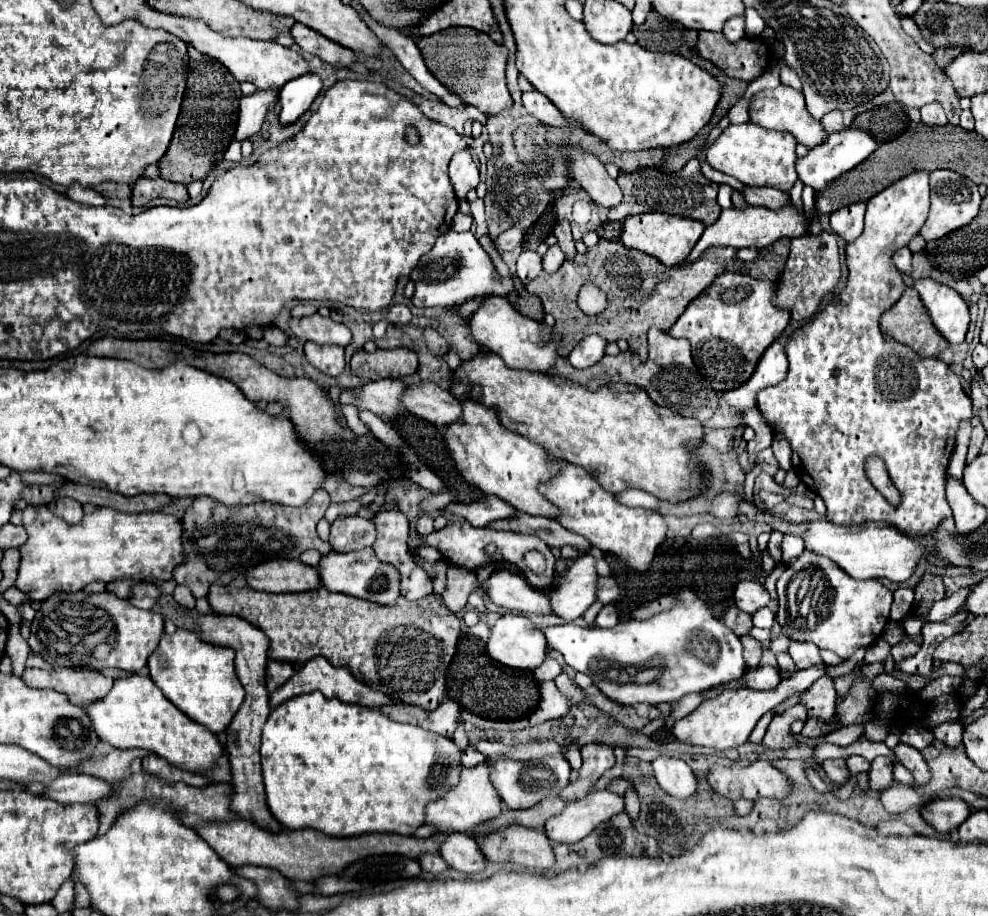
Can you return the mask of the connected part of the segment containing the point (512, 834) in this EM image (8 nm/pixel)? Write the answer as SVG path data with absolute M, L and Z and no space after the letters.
M510 825L488 833L480 841L480 849L486 861L494 863L510 861L532 871L546 871L554 865L554 853L546 833L524 825Z

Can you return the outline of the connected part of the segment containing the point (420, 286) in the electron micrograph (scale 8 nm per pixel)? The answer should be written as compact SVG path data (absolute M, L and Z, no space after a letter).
M448 229L444 235L438 237L432 251L428 251L418 267L412 273L412 281L416 285L412 303L416 307L456 307L464 305L472 299L484 299L484 297L506 297L514 289L512 275L502 277L498 269L494 267L490 255L482 249L474 233L456 233Z

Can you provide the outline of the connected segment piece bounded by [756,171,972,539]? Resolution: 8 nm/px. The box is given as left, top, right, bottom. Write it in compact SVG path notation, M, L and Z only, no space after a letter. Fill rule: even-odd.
M916 171L916 173L910 173L908 177L902 177L900 181L894 181L888 189L880 191L876 197L872 197L868 201L868 209L866 209L866 225L864 225L864 233L848 243L846 247L846 263L848 263L848 283L846 283L846 289L836 295L826 309L822 309L816 317L812 317L810 323L802 325L788 341L786 345L786 355L788 355L788 361L790 361L790 369L788 369L788 375L782 383L774 385L774 387L766 387L758 393L756 401L758 401L758 409L762 411L764 419L768 425L774 425L772 429L778 433L778 435L784 435L790 443L790 449L792 449L792 467L796 471L796 475L800 477L800 481L814 493L818 493L824 503L826 503L826 519L836 523L836 525L858 525L858 523L866 523L866 521L886 521L890 525L894 525L896 529L900 529L904 535L916 539L916 537L926 537L930 533L936 531L936 527L952 517L952 509L946 501L946 467L948 467L948 457L950 453L954 451L954 445L956 445L956 433L960 429L960 423L962 421L970 421L972 419L972 403L968 399L968 395L964 393L962 385L960 385L960 379L954 375L954 371L944 363L940 361L938 357L926 357L922 359L918 353L914 353L910 347L904 347L900 343L896 343L892 337L886 337L880 327L878 327L878 319L880 315L890 309L902 295L902 291L906 289L904 283L902 283L902 277L900 277L900 271L894 267L892 263L892 253L904 245L908 245L908 241L922 229L926 217L928 217L928 209L930 209L930 173L928 171ZM870 457L880 457L886 467L888 467L888 475L890 475L890 481L898 487L898 491L902 493L902 505L898 509L894 509L878 491L876 487L870 483L868 475L866 475L866 461Z

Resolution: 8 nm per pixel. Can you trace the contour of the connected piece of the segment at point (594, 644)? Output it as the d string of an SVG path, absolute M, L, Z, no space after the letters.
M682 589L676 597L678 605L646 621L624 621L612 629L564 623L540 631L548 647L560 651L572 669L586 673L608 699L622 705L676 703L684 695L740 679L746 671L740 637L714 619L692 591Z

